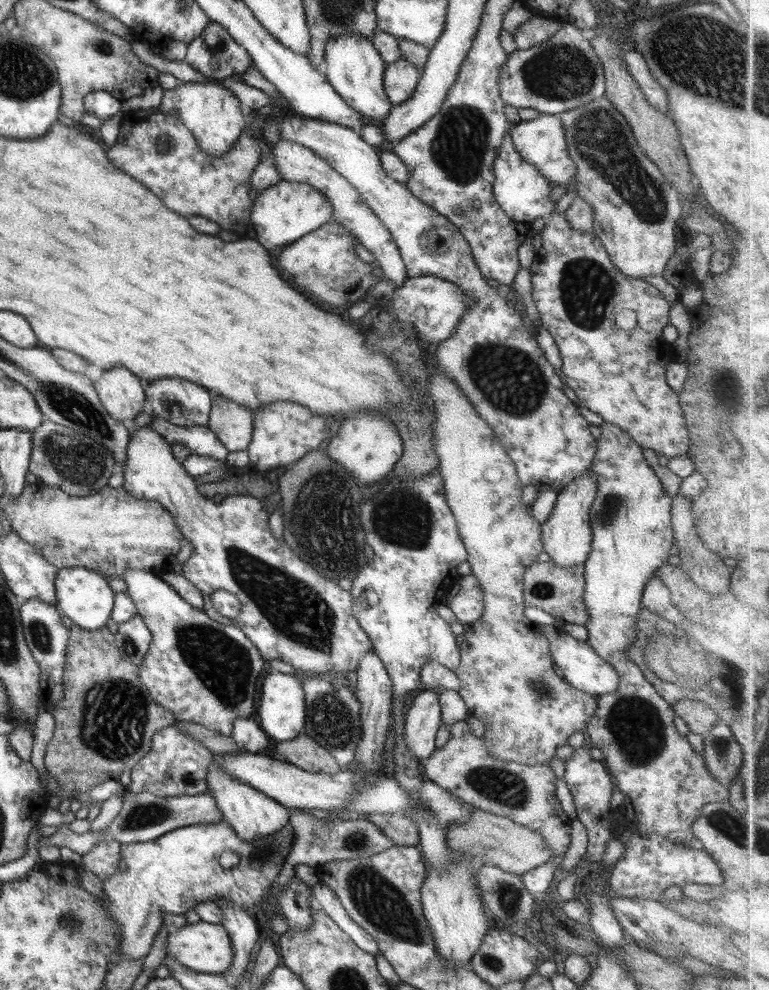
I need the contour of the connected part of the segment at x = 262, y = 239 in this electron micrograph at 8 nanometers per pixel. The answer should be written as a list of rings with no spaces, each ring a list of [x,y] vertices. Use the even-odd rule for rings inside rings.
[[[280,181],[278,184],[260,190],[251,209],[251,226],[246,231],[254,240],[264,244],[264,248],[274,248],[282,244],[294,243],[302,236],[318,230],[332,221],[334,208],[322,192],[314,190],[308,183]]]

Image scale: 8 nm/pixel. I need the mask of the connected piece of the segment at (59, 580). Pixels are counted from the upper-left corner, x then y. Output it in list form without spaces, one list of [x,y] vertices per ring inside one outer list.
[[[61,568],[56,574],[56,608],[61,616],[66,615],[73,622],[86,630],[95,631],[111,620],[111,612],[114,606],[114,592],[108,585],[107,578],[98,572],[87,568]]]

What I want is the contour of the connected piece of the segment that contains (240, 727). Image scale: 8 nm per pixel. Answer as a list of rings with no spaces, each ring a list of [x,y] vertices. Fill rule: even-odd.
[[[237,718],[233,723],[232,739],[245,752],[271,753],[274,742],[251,718]]]

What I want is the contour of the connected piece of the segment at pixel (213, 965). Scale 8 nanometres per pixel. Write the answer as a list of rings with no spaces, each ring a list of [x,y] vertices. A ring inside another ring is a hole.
[[[202,920],[194,924],[186,924],[176,932],[169,932],[166,938],[166,952],[181,966],[202,974],[225,974],[234,958],[232,940],[226,929],[221,924]]]

